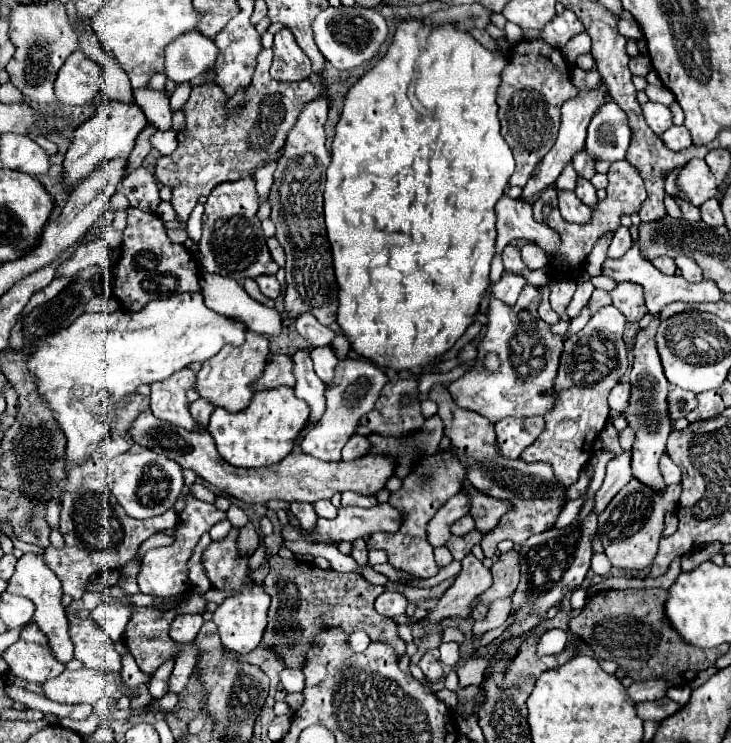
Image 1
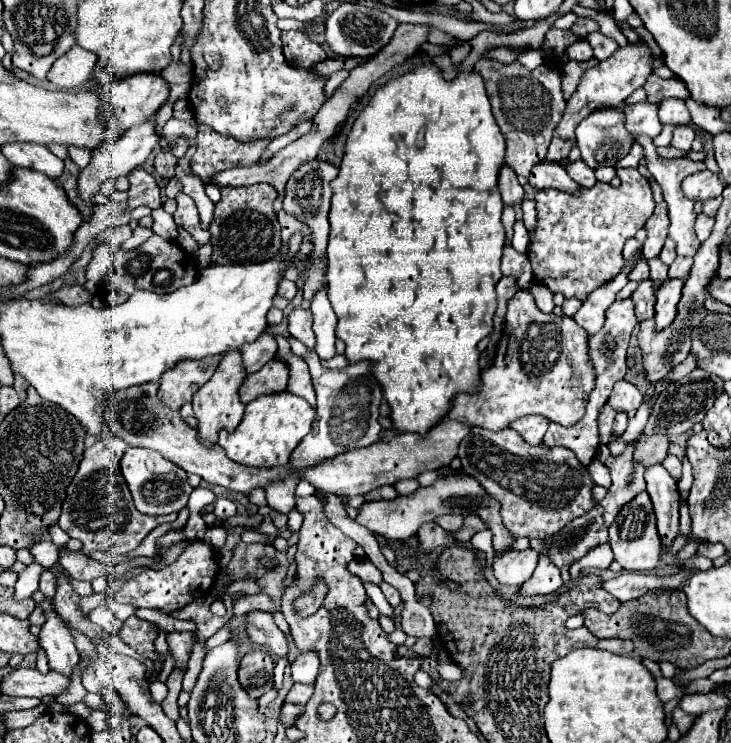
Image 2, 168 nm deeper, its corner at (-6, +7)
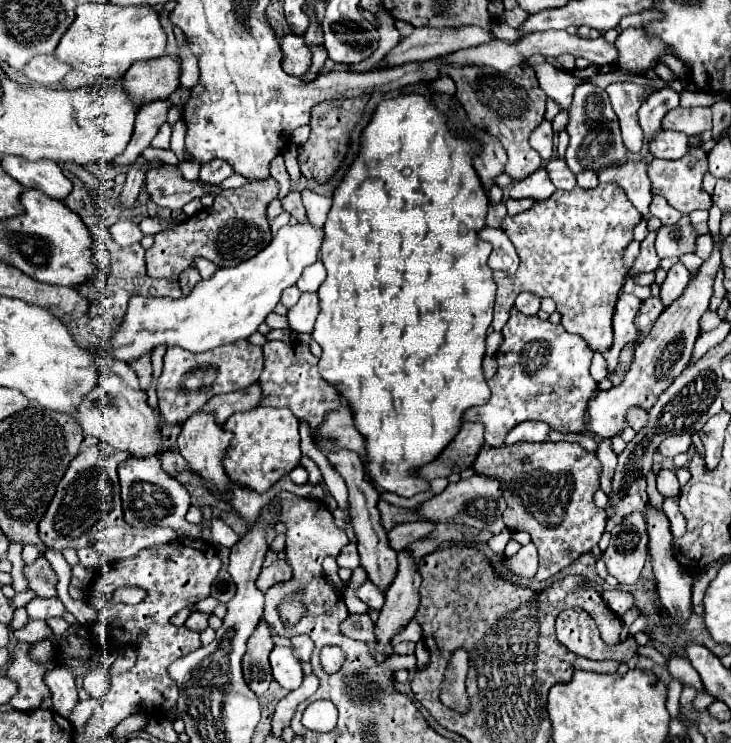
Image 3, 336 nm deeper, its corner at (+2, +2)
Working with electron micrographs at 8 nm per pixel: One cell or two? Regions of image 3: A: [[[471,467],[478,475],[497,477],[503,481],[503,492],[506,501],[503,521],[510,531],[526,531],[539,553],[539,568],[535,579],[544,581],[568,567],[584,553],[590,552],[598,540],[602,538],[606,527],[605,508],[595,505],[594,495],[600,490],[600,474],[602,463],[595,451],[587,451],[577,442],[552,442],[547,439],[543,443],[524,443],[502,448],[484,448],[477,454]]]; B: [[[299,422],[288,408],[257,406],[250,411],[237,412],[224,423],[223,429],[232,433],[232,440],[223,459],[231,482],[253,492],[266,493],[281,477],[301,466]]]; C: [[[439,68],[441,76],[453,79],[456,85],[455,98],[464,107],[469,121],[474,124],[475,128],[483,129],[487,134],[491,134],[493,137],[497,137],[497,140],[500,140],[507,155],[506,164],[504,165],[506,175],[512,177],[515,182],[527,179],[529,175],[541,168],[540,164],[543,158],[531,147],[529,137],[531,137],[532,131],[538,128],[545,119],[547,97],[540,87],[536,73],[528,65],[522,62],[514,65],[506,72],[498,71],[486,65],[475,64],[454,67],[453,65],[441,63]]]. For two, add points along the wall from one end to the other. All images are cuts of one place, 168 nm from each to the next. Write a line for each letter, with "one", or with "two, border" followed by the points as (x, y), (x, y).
A: one
B: one
C: one

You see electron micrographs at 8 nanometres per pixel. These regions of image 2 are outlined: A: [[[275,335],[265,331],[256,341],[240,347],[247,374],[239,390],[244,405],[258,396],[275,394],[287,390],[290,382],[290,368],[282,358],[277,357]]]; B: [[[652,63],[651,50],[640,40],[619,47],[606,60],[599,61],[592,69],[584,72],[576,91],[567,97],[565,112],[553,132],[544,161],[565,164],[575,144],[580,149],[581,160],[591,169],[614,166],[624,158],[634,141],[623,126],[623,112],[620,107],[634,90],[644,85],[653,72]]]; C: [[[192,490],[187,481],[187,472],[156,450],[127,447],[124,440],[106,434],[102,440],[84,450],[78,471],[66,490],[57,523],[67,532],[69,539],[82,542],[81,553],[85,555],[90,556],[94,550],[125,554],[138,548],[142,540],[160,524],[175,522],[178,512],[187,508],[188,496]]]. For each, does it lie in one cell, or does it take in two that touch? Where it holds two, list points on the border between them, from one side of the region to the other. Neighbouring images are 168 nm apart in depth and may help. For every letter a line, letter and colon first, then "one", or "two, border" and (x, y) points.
A: two, border (276, 357), (269, 359), (258, 369), (249, 373)
B: two, border (619, 108), (600, 108), (588, 115), (574, 130), (576, 143)
C: two, border (127, 447), (119, 466), (135, 507), (149, 515), (177, 513)

